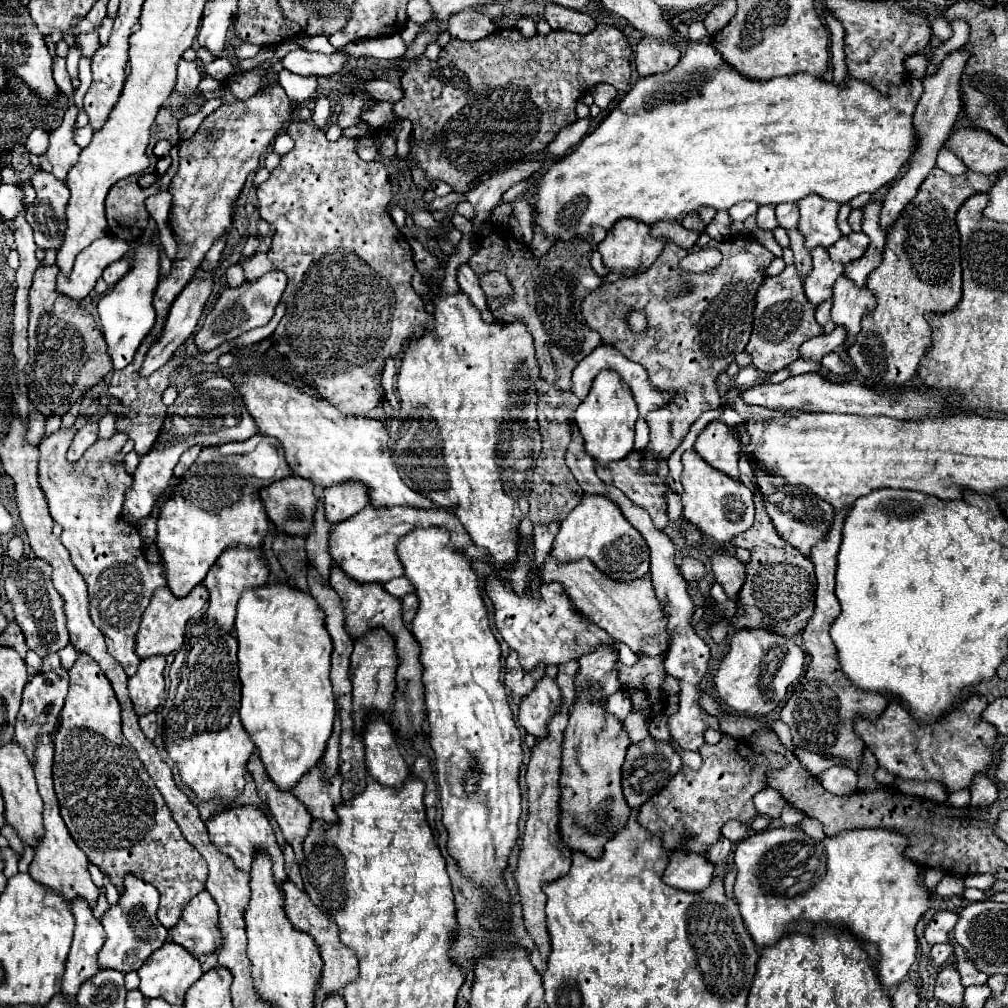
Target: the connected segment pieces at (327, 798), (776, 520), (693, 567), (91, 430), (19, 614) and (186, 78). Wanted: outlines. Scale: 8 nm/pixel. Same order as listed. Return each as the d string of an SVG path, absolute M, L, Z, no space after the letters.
M324 759L318 761L316 769L310 769L310 773L304 773L302 781L294 787L292 795L298 797L310 811L312 817L324 819L328 823L336 823L336 811L334 805L342 801L340 797L340 785L342 785L342 775L336 773L328 777L324 771Z
M756 471L756 481L758 481L760 493L762 493L764 503L766 503L766 513L770 515L780 537L786 539L788 543L792 543L800 553L810 557L810 549L830 529L830 523L834 519L832 505L822 501L820 497L814 497L814 493L806 493L794 485L786 485L786 481L782 481L782 477L778 477L778 475Z
M684 557L678 567L680 567L680 575L682 575L688 583L700 581L700 579L706 575L706 567L704 567L698 559L694 559L694 557Z
M86 423L76 435L74 435L74 441L72 441L72 445L70 445L70 449L68 449L68 461L70 463L74 463L74 461L78 461L82 455L84 455L84 451L92 445L92 443L96 443L96 437L98 437L98 425L96 423Z
M32 557L32 559L22 559L18 563L18 567L14 565L6 577L6 597L14 607L16 623L20 625L30 651L38 653L40 657L46 657L68 645L66 615L62 609L64 603L50 581L50 565L48 563Z
M180 61L178 63L178 83L176 83L176 91L182 93L186 99L196 97L196 87L200 83L200 71L198 65L194 61Z

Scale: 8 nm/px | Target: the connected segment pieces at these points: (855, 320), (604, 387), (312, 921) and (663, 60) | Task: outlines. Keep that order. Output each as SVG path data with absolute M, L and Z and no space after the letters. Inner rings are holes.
M846 275L838 277L834 285L834 305L832 305L832 321L836 325L844 325L848 329L846 347L850 347L856 341L856 335L860 331L862 317L876 305L874 293L870 289L854 285L854 281L846 281Z
M602 371L592 381L588 397L574 411L574 421L580 427L580 433L586 441L586 451L594 457L596 463L608 465L620 461L634 449L634 423L638 419L636 401L630 387L620 379L616 371Z
M286 879L282 883L282 893L284 893L284 909L286 909L286 915L288 919L292 921L292 925L298 929L298 931L304 931L304 933L310 933L316 941L316 945L320 947L320 955L324 959L324 969L322 969L322 981L320 981L320 987L326 991L326 993L334 993L334 991L342 991L350 981L354 981L358 977L358 959L354 957L354 951L352 949L346 949L346 945L340 943L340 937L338 937L338 929L334 925L334 919L318 909L318 905L314 905L308 897L306 891L298 889L290 879Z
M642 37L636 47L636 69L642 77L652 73L664 73L678 63L678 49L674 45L666 45L666 41L658 41L656 37Z

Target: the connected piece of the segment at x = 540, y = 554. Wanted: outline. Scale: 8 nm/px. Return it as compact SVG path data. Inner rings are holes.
M558 523L550 525L534 525L534 549L536 549L536 563L542 565L542 561L548 557L548 551L552 549L552 541L558 533Z

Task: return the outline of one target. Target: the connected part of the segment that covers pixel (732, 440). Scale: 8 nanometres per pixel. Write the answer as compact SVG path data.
M716 419L704 427L704 431L698 435L694 449L710 461L710 465L728 477L740 479L738 475L738 449L740 443L730 431L730 427L722 421Z

